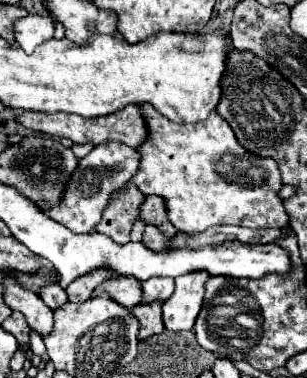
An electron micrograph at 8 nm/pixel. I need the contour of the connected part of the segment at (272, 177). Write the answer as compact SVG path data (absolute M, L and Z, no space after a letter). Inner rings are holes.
M141 104L141 116L147 122L149 134L147 140L137 148L139 170L137 176L133 176L133 182L145 196L155 194L163 198L169 222L179 232L203 232L217 224L235 224L247 228L283 228L289 224L287 212L283 210L283 200L277 194L281 190L277 164L273 158L255 158L255 154L243 150L233 136L233 130L217 112L211 112L207 122L197 122L195 126L167 122L167 118L155 114L155 110L151 110L147 104Z

